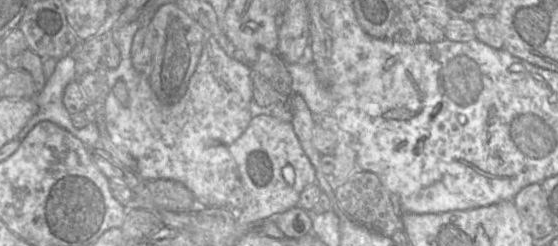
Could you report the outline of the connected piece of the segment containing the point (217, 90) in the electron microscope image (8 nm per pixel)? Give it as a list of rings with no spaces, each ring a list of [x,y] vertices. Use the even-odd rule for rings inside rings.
[[[132,21],[112,32],[112,38],[120,51],[118,67],[105,73],[108,93],[105,100],[106,128],[112,142],[128,152],[137,161],[136,173],[142,181],[171,179],[183,183],[195,196],[197,205],[202,208],[227,208],[227,200],[236,187],[242,187],[239,169],[232,157],[231,146],[247,129],[255,114],[252,95],[250,65],[228,56],[211,32],[205,29],[203,50],[191,76],[184,96],[173,105],[160,102],[149,83],[133,66],[131,47],[134,35],[140,24]],[[118,81],[125,82],[128,100],[121,103],[114,95],[113,88]],[[211,139],[219,140],[218,146],[211,146]]]

